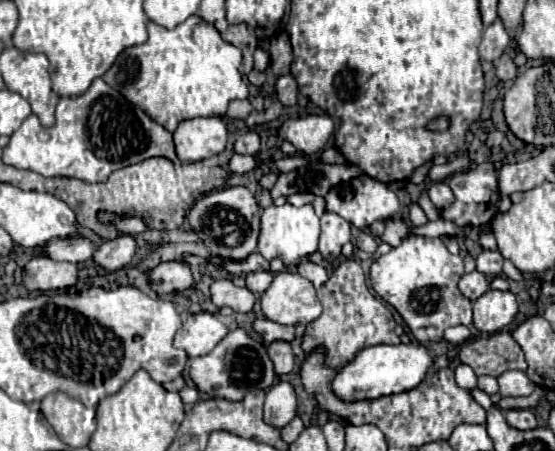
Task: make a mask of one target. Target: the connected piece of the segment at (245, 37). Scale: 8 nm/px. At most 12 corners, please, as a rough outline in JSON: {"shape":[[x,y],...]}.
{"shape":[[246,23],[230,25],[222,39],[242,55],[242,73],[252,71],[252,53],[258,39]]}

